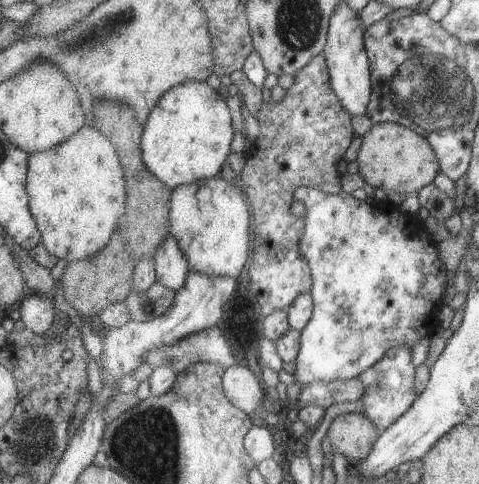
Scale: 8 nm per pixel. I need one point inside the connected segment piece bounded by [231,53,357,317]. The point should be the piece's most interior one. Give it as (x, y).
(302, 138)

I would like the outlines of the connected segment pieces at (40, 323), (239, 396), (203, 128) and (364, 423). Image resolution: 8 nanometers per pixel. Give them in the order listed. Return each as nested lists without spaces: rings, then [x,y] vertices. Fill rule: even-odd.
[[[39,293],[26,296],[18,303],[17,308],[26,329],[33,333],[45,335],[54,327],[57,316],[55,304],[46,296]]]
[[[233,365],[223,375],[223,390],[230,403],[246,414],[262,406],[266,391],[257,377],[241,365]]]
[[[189,81],[168,90],[152,108],[143,126],[142,159],[150,172],[170,190],[210,179],[226,164],[234,131],[226,100],[207,82]]]
[[[350,413],[334,418],[326,436],[333,454],[342,454],[352,465],[356,465],[370,454],[379,434],[364,413]]]

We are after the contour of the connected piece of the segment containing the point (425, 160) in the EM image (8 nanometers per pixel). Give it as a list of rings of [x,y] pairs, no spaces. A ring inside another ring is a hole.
[[[390,122],[373,124],[364,135],[355,161],[360,167],[360,176],[372,187],[407,195],[417,194],[424,186],[433,183],[440,172],[438,160],[428,140],[410,131],[410,128]]]

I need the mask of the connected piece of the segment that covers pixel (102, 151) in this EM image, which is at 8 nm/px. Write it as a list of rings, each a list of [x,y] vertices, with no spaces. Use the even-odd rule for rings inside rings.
[[[89,125],[61,144],[29,156],[26,191],[30,213],[41,233],[41,244],[52,255],[68,263],[85,260],[98,253],[110,241],[125,212],[126,182],[119,155],[112,142]]]

